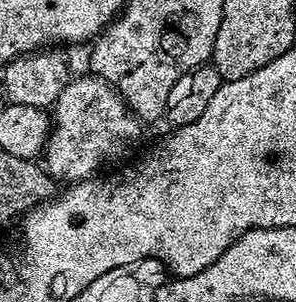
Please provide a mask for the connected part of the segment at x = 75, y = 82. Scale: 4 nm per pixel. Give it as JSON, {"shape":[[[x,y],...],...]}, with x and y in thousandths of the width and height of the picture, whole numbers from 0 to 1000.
{"shape":[[[318,252],[243,255],[186,334],[179,414],[159,457],[152,560],[213,609],[274,603],[338,573],[372,523],[416,510],[470,457],[473,394],[432,364],[409,315],[365,272]]]}

